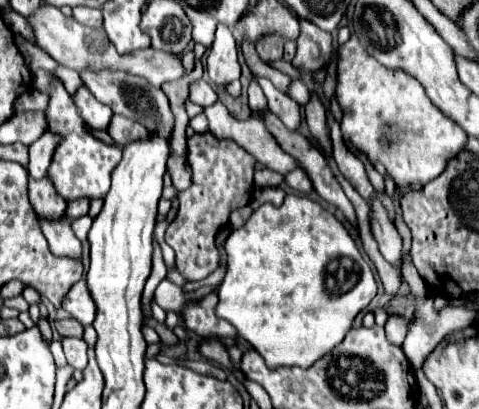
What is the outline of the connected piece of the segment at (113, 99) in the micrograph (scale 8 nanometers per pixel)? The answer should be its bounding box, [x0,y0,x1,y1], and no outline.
[81,69,173,139]

